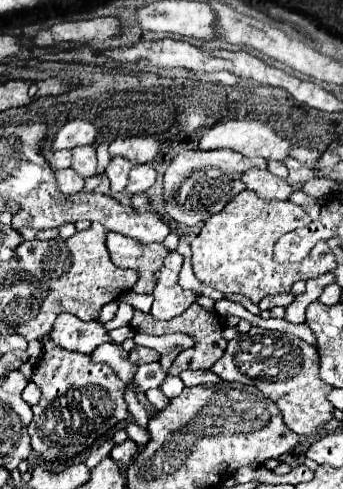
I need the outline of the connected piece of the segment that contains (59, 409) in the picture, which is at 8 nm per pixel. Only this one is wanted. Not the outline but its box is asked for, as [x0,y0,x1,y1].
[28,341,128,463]

